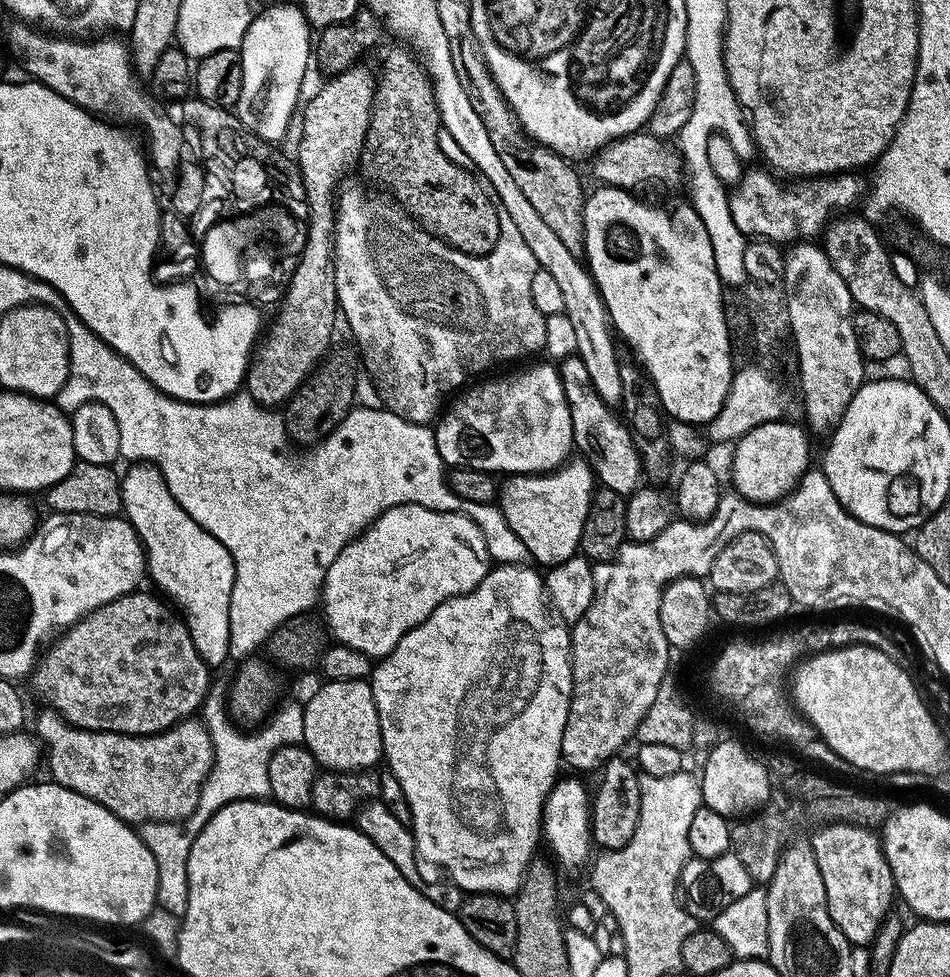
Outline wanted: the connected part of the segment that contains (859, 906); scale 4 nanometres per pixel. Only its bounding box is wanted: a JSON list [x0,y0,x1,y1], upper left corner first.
[810,823,894,946]

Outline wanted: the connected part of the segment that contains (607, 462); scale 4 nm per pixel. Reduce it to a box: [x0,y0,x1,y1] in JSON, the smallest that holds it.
[558,354,645,498]

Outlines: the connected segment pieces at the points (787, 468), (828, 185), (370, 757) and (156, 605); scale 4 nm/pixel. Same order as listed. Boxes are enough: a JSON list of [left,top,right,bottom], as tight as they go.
[[731,421,809,504],[728,167,860,246],[304,680,384,772],[34,591,214,736]]

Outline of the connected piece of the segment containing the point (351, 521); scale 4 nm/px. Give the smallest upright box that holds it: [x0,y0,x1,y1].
[54,314,529,662]

